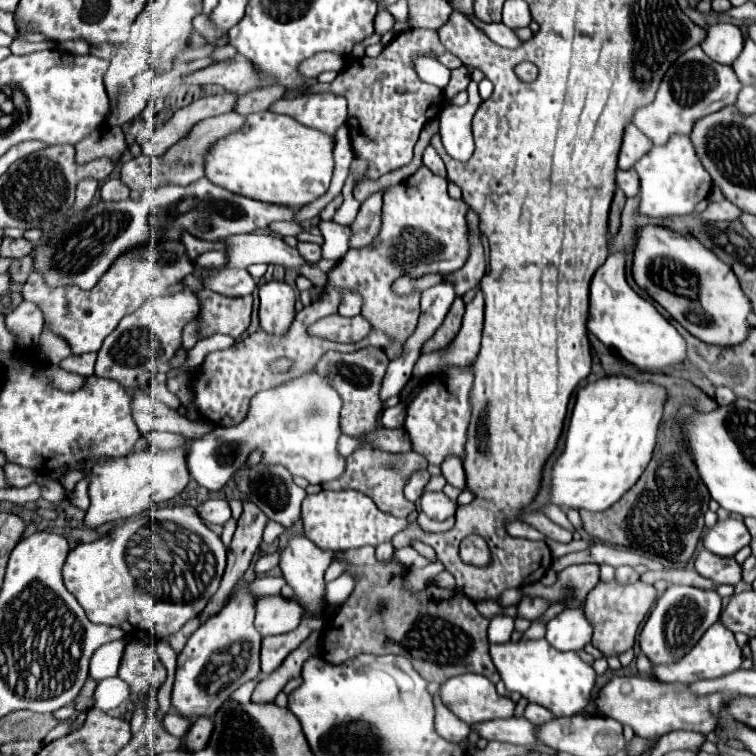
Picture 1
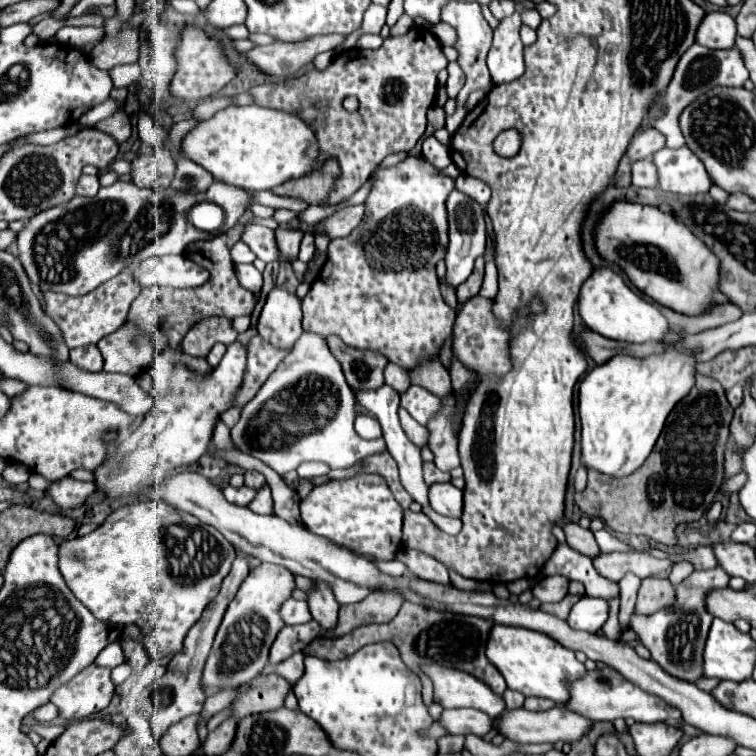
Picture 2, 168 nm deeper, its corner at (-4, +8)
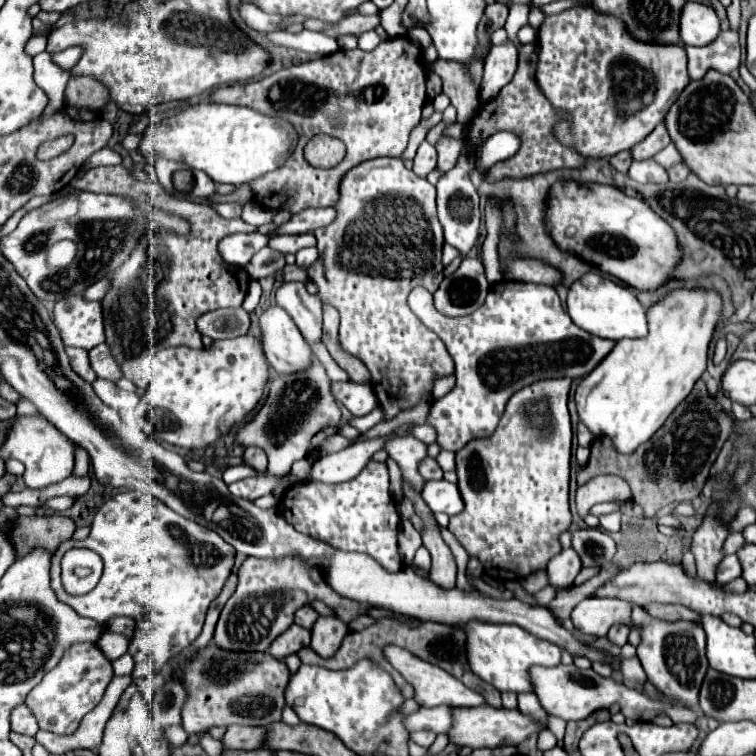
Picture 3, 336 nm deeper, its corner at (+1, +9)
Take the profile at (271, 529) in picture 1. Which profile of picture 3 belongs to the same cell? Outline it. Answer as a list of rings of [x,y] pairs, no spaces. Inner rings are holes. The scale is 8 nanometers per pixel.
[[[96,379],[96,383],[92,387],[94,387],[96,395],[112,409],[132,409],[140,401],[140,397],[136,393],[122,391],[116,387],[116,383],[108,383],[104,379]]]

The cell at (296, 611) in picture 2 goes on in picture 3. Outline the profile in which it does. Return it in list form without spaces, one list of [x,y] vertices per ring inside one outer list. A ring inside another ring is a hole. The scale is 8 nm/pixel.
[[[308,605],[308,607],[302,607],[300,611],[296,611],[296,617],[294,617],[294,623],[298,623],[298,625],[302,625],[302,627],[306,627],[306,629],[312,629],[314,627],[314,623],[316,623],[316,619],[318,619],[320,615]]]

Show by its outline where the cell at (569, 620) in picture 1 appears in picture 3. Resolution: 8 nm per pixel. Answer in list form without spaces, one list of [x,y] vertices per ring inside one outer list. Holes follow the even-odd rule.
[[[588,597],[572,609],[570,619],[582,635],[604,637],[612,625],[632,627],[632,607],[620,599]]]

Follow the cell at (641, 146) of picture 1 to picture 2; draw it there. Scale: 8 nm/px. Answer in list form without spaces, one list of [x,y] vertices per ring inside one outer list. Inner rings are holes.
[[[645,126],[633,136],[633,140],[631,140],[629,148],[627,148],[627,156],[629,156],[631,162],[651,158],[663,146],[665,146],[665,138],[659,136],[659,132],[655,128]]]

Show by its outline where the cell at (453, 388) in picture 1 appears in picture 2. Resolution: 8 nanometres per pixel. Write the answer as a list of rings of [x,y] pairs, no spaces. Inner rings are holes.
[[[409,386],[409,390],[405,394],[401,394],[401,406],[411,414],[411,418],[415,422],[419,422],[421,426],[427,426],[431,422],[431,418],[435,418],[441,412],[443,400],[439,396],[427,392],[425,388]]]

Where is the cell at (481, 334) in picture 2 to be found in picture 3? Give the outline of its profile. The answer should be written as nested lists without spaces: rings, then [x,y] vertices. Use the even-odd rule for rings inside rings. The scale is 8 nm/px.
[[[498,281],[490,285],[490,293],[480,309],[466,317],[446,317],[436,311],[432,293],[424,287],[416,287],[408,297],[410,309],[418,315],[418,319],[432,329],[446,345],[454,365],[456,365],[456,387],[444,395],[442,399],[434,399],[428,413],[428,423],[432,423],[438,431],[438,443],[446,451],[460,451],[468,439],[484,439],[496,431],[496,425],[504,413],[508,399],[542,379],[580,379],[586,377],[614,347],[614,341],[594,337],[572,323],[568,313],[562,309],[560,297],[550,285],[538,283],[518,283],[518,281]]]

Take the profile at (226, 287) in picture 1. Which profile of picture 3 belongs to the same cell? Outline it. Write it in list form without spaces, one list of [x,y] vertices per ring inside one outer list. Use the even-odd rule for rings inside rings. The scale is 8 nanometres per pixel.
[[[102,279],[102,281],[94,283],[92,287],[88,287],[82,295],[86,301],[100,301],[106,295],[106,291],[108,291],[108,279]]]

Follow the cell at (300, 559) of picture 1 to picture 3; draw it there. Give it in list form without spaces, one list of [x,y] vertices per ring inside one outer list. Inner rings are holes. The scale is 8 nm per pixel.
[[[320,617],[316,625],[312,627],[312,643],[310,647],[320,657],[334,657],[334,653],[340,649],[342,639],[346,637],[348,627],[338,617]]]

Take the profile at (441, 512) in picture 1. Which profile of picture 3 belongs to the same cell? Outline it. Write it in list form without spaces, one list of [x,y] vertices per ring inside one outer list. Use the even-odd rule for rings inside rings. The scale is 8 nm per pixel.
[[[446,479],[426,481],[422,489],[422,499],[432,513],[446,513],[450,517],[460,513],[464,507],[458,487],[454,483],[448,483]]]

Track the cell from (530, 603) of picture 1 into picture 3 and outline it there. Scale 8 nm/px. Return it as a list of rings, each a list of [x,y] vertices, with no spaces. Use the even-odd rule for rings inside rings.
[[[564,549],[562,553],[558,553],[556,557],[550,559],[546,571],[548,571],[550,583],[554,587],[566,589],[566,587],[570,587],[574,583],[580,569],[582,569],[582,561],[576,555],[576,551],[574,549]]]

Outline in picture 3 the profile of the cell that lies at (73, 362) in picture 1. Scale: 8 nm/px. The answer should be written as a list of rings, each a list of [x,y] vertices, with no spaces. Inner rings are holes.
[[[66,347],[66,355],[70,357],[70,365],[72,365],[74,373],[78,373],[88,383],[96,381],[96,373],[92,371],[92,367],[88,363],[88,351],[76,349],[76,347]]]

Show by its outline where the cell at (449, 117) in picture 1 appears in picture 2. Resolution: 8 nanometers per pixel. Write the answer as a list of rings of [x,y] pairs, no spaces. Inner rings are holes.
[[[449,2],[445,8],[443,8],[443,12],[441,12],[441,20],[445,20],[445,22],[449,22],[455,30],[457,30],[457,34],[459,34],[459,40],[457,40],[457,44],[455,44],[455,48],[459,50],[459,66],[463,68],[463,72],[465,72],[465,76],[467,76],[467,82],[465,82],[465,86],[461,88],[461,92],[459,92],[459,96],[457,96],[457,110],[455,110],[455,114],[451,114],[451,116],[447,116],[447,130],[453,134],[459,126],[461,126],[461,122],[463,122],[463,118],[467,116],[467,108],[465,108],[465,104],[467,104],[467,98],[469,98],[469,94],[473,92],[473,90],[477,90],[477,88],[489,88],[491,86],[491,76],[489,76],[489,70],[487,70],[487,64],[485,64],[485,56],[487,56],[487,52],[489,52],[489,46],[491,46],[491,36],[493,36],[493,30],[491,30],[491,26],[485,22],[485,18],[483,18],[483,14],[481,14],[481,8],[479,8],[479,4],[463,4],[463,2]]]

